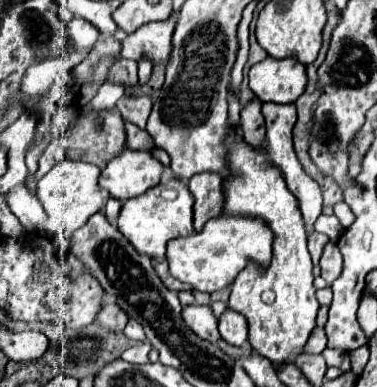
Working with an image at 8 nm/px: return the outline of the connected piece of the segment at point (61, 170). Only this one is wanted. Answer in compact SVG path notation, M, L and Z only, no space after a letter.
M62 160L54 164L54 168L44 178L38 180L38 190L36 190L36 196L42 208L46 210L48 218L54 220L62 230L68 230L68 232L82 228L88 222L88 218L96 214L96 210L102 208L108 196L104 194L104 190L98 188L98 176L100 176L100 168L88 162Z

